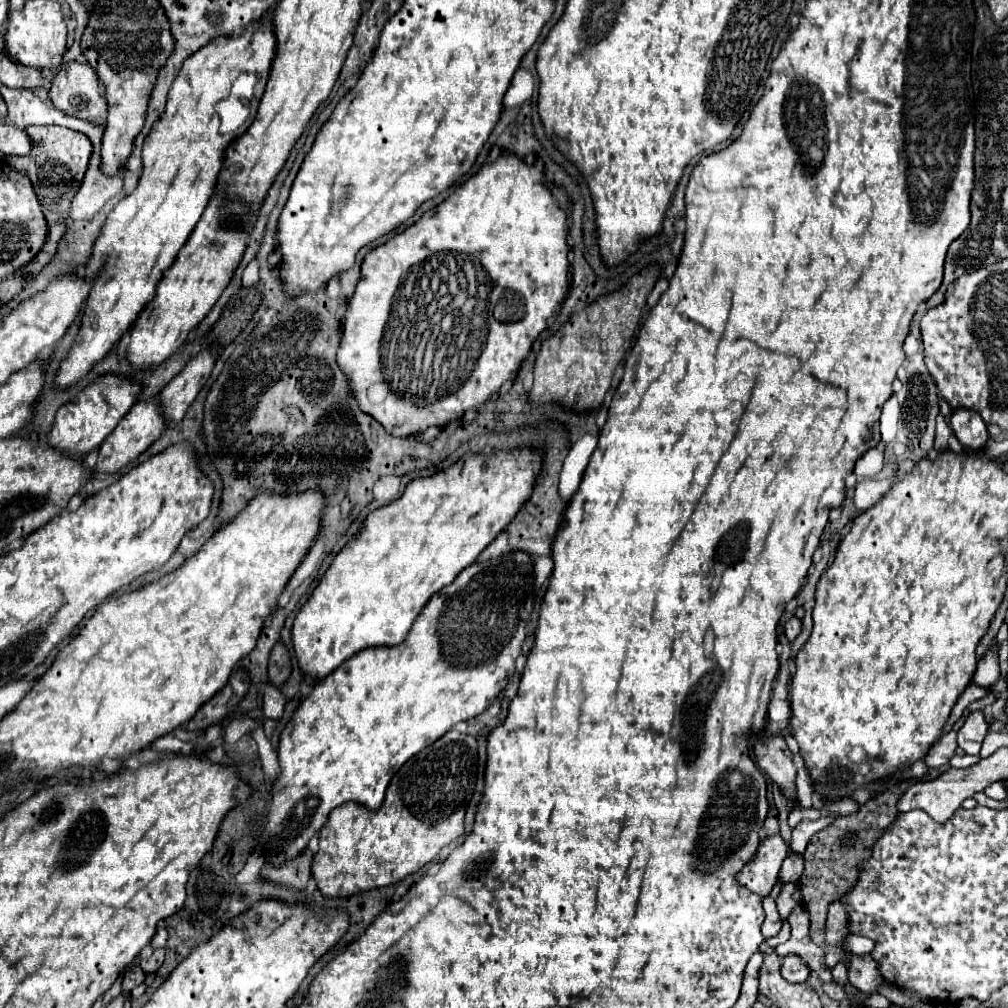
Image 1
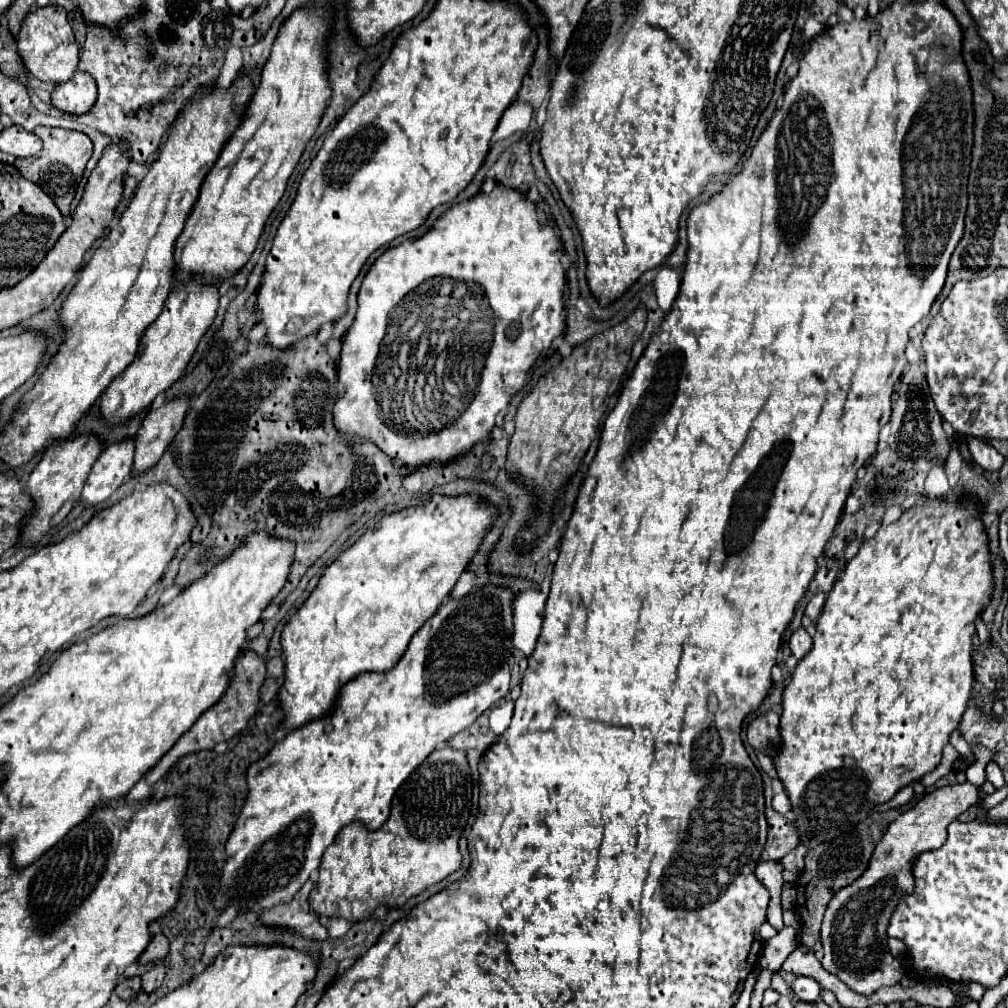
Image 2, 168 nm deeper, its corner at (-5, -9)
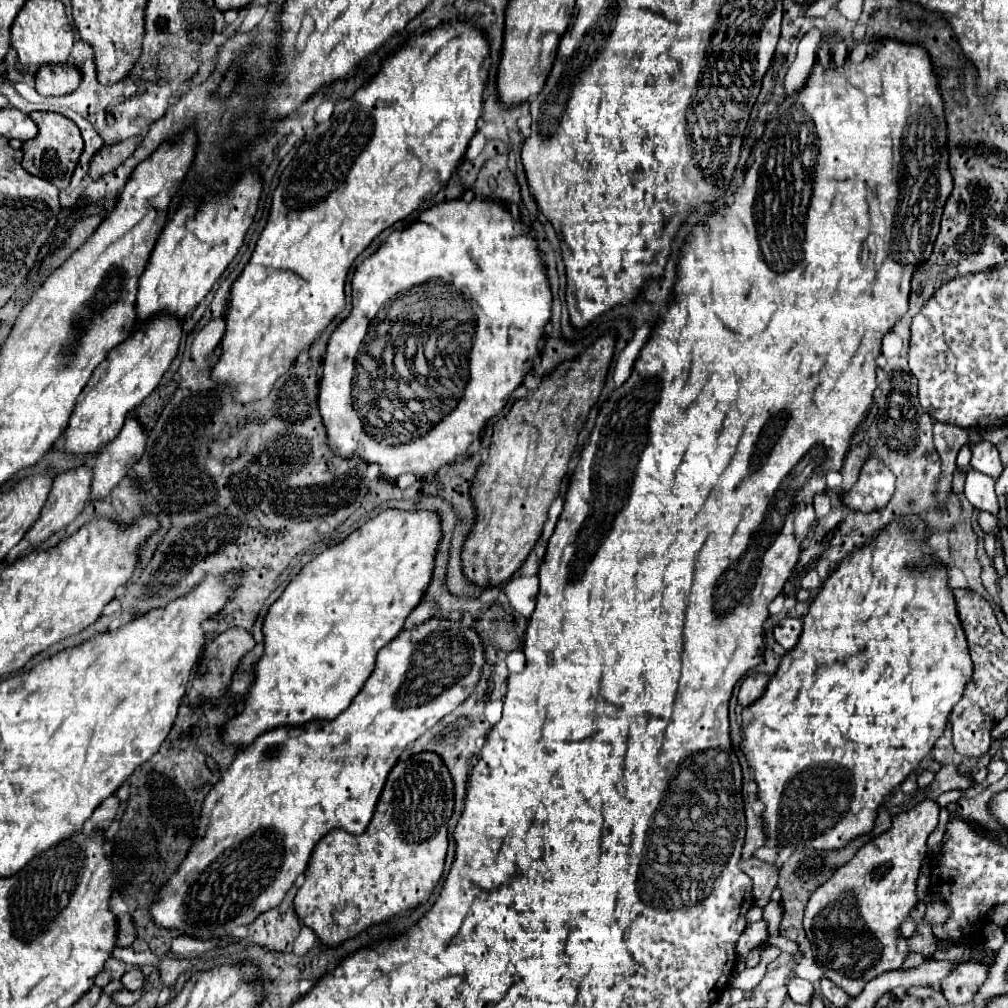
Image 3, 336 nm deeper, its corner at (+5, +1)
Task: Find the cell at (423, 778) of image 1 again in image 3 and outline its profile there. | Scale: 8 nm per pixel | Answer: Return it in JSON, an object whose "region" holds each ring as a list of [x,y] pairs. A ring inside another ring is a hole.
{"region":[[[422,752],[398,762],[378,798],[376,812],[366,832],[352,836],[344,830],[332,830],[324,836],[308,862],[306,880],[294,898],[294,908],[304,926],[314,930],[326,946],[340,946],[348,938],[356,938],[362,930],[388,922],[396,916],[408,916],[416,906],[426,902],[438,886],[444,870],[448,850],[446,828],[454,808],[454,784],[444,762],[432,754]]]}

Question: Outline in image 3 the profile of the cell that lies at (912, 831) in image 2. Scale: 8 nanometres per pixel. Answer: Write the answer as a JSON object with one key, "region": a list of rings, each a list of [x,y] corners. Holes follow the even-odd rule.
{"region":[[[924,800],[912,810],[898,814],[892,820],[888,832],[864,844],[858,854],[844,866],[836,868],[832,878],[816,888],[808,900],[804,912],[804,930],[812,944],[812,954],[822,968],[824,976],[842,988],[850,998],[858,996],[866,982],[888,970],[898,970],[910,954],[906,936],[900,932],[900,924],[910,916],[918,904],[916,880],[920,876],[922,858],[926,856],[926,840],[938,824],[938,804],[934,800]]]}

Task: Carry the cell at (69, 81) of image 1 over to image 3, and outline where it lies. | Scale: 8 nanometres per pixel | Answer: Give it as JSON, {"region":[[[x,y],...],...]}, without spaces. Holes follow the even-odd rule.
{"region":[[[42,64],[36,72],[36,90],[42,96],[64,96],[74,92],[82,82],[82,74],[70,64]]]}

